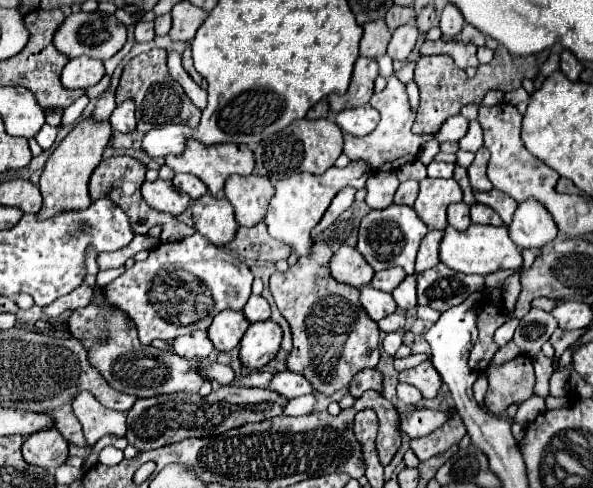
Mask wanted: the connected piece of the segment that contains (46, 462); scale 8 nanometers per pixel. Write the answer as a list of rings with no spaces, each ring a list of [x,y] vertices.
[[[57,429],[37,431],[29,435],[23,443],[23,459],[29,465],[43,467],[47,471],[55,471],[67,461],[67,441]]]

